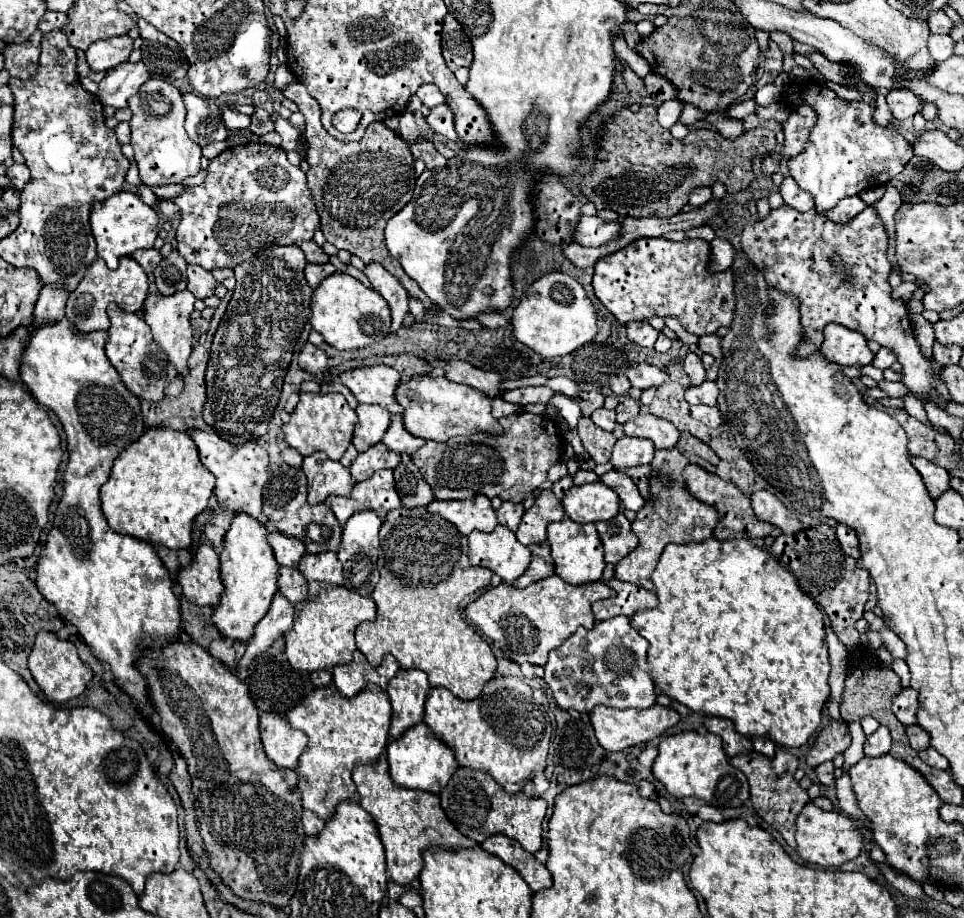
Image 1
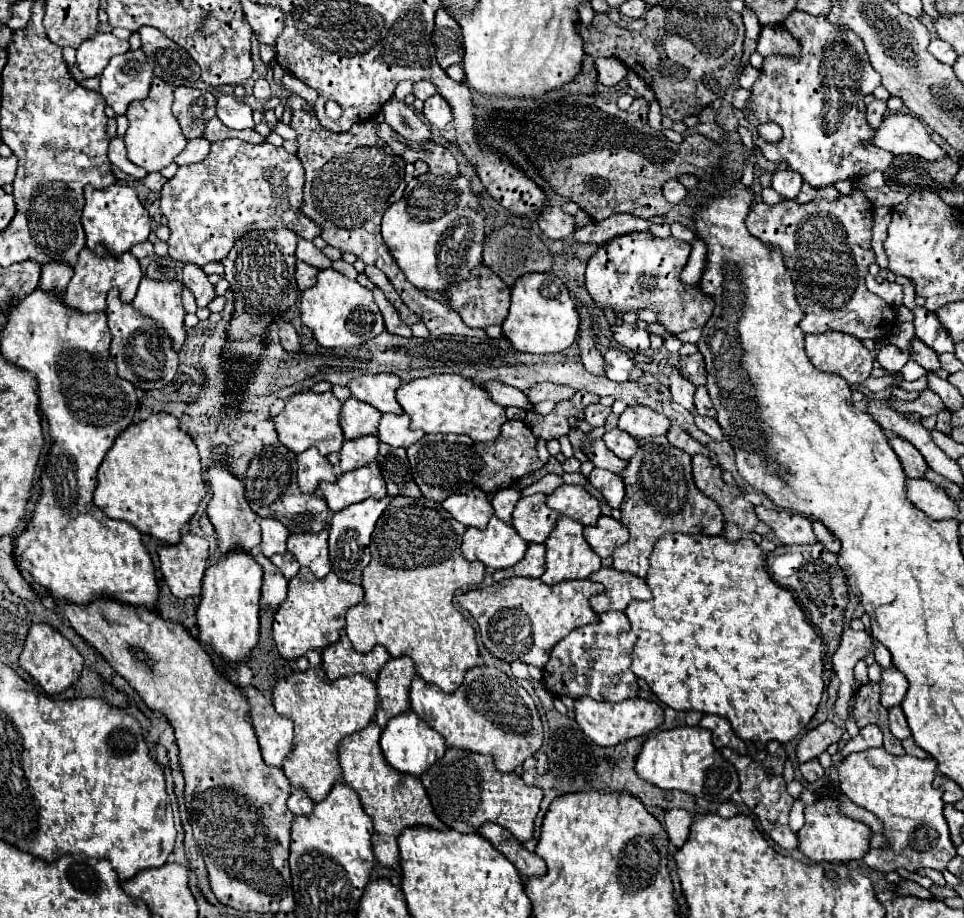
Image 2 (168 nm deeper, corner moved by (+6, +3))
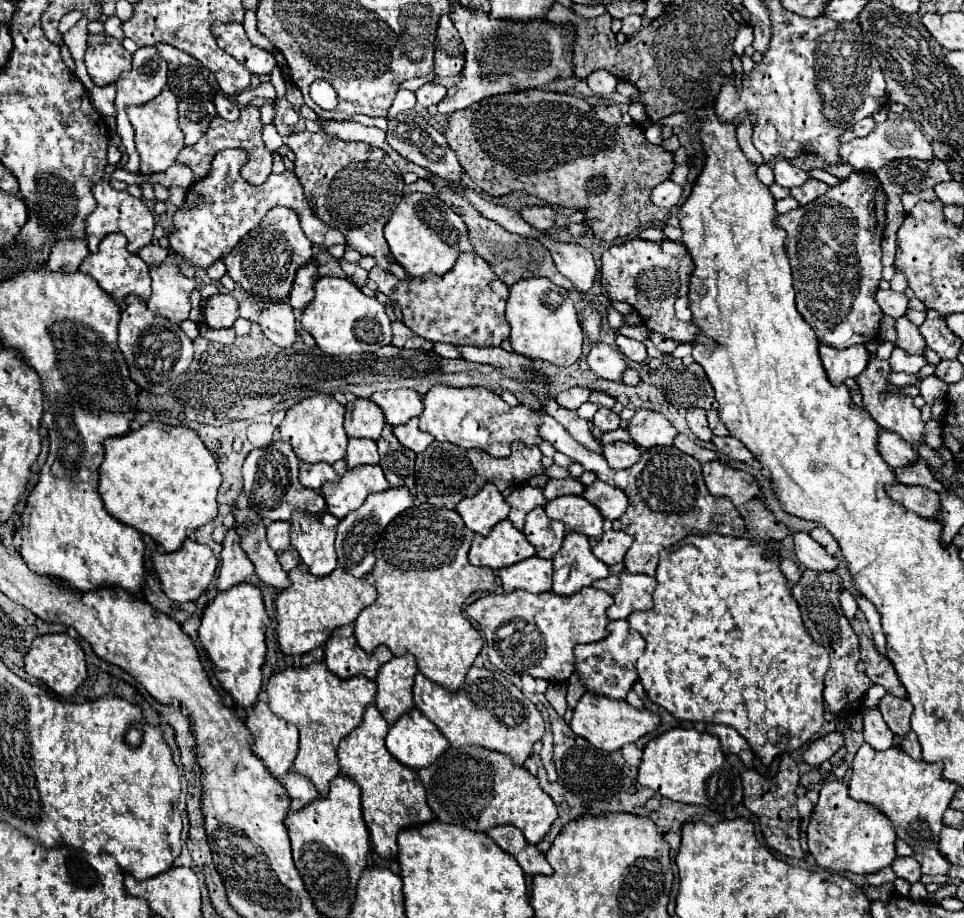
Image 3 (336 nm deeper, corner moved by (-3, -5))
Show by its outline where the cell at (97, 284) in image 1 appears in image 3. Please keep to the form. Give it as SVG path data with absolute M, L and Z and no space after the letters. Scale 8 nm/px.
M111 233L103 239L103 243L99 243L99 251L97 253L89 253L83 263L79 265L81 273L91 275L99 287L109 293L115 303L123 309L125 307L125 297L129 293L135 293L139 297L143 297L145 301L151 297L151 279L149 279L149 267L145 265L145 261L133 253L127 251L127 239L123 239L123 235L119 233Z

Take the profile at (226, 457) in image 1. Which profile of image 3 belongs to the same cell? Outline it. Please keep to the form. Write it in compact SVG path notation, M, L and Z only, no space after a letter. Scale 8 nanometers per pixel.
M229 529L221 551L221 571L219 571L215 589L225 591L233 585L239 585L251 579L253 579L253 565L249 563L249 557L239 545L239 535L233 529Z

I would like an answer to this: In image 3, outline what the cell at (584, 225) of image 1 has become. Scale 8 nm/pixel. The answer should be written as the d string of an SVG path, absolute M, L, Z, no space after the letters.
M543 205L543 207L523 207L521 209L521 217L531 227L535 227L539 231L549 231L551 227L555 227L555 223L553 223L555 211L549 205Z

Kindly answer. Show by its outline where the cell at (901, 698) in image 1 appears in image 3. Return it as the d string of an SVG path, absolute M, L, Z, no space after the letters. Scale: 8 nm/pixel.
M859 635L859 651L861 651L861 661L865 665L865 673L873 683L883 685L887 689L887 693L893 693L897 697L907 695L903 689L903 683L899 681L899 677L891 665L891 661L883 653L877 651L871 637Z

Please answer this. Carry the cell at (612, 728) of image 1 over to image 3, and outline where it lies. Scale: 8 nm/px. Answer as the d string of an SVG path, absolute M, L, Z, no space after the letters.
M587 691L579 703L573 709L573 719L571 719L571 729L575 735L587 739L593 747L603 749L603 751L617 751L627 743L637 741L639 737L655 731L659 727L659 715L651 713L647 709L635 709L627 701L615 701L607 699L605 695Z

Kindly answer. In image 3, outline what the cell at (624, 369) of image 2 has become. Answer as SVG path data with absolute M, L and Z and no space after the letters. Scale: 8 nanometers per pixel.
M593 343L589 355L585 357L589 369L603 377L603 379L611 379L611 381L621 381L623 371L627 369L625 359L619 355L619 351L615 351L613 347L605 345L605 343Z

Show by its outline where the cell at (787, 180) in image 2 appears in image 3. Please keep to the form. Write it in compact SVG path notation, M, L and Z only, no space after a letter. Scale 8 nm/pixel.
M779 159L779 161L775 161L775 163L773 163L773 173L775 173L775 183L779 183L781 187L787 187L787 189L799 187L799 185L803 185L803 183L809 179L807 171L793 167L793 165L789 163L789 159Z

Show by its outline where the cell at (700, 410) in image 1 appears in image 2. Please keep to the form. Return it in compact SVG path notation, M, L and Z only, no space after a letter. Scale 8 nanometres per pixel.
M696 415L694 417L698 429L702 429L706 435L710 435L714 441L722 441L724 439L724 433L720 429L720 425L716 423L714 417L708 417L708 415Z

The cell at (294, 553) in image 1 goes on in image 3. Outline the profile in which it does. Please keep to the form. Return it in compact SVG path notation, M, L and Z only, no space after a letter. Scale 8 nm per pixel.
M273 521L267 527L267 541L277 553L289 547L289 527L291 527L289 521Z

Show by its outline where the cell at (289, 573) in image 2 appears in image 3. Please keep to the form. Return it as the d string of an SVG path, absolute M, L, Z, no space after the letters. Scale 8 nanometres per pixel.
M289 547L289 549L283 551L283 553L279 553L279 563L281 563L281 567L283 567L285 571L291 571L293 567L297 567L299 561L301 561L301 557L299 557L299 553L297 553L293 547Z

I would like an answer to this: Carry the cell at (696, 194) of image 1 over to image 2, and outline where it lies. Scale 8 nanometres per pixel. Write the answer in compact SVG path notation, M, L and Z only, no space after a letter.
M672 179L670 183L664 185L664 195L666 195L666 199L668 199L670 203L680 203L680 201L684 201L684 197L688 195L688 189L686 189L680 181Z

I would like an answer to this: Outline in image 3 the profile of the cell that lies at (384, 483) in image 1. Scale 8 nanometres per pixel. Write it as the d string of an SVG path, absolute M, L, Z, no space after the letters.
M363 465L349 469L339 481L323 483L321 495L325 497L327 511L343 519L349 511L363 505L369 493L385 491L389 487L379 465Z

